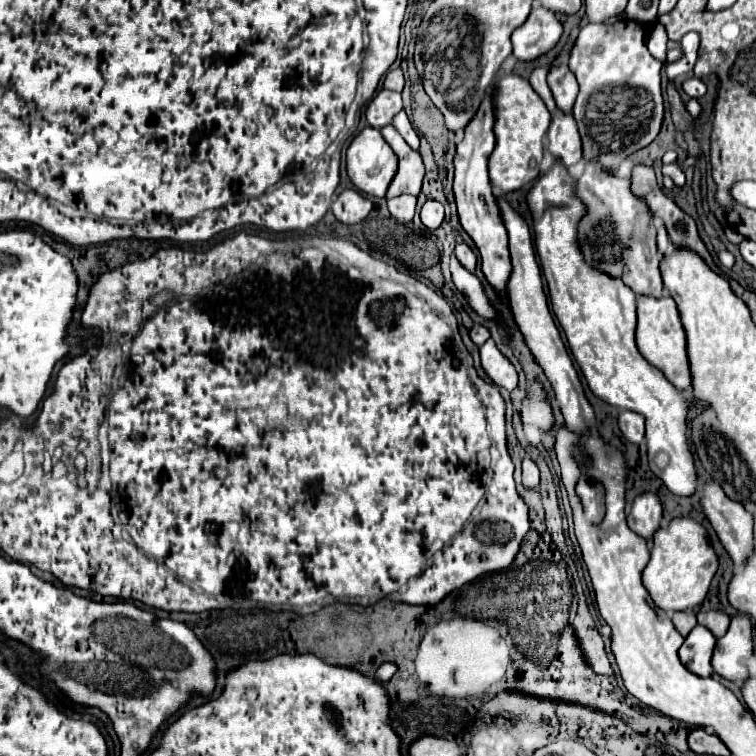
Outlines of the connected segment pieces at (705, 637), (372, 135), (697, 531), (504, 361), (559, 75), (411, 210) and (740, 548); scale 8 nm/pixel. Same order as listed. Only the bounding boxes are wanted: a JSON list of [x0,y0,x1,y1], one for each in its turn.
[[679,625,715,677],[347,127,397,199],[643,517,719,611],[479,339,517,391],[547,65,579,113],[387,195,417,223],[703,483,753,569]]

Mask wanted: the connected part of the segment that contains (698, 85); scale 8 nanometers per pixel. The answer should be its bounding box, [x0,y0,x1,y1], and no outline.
[683,77,707,99]

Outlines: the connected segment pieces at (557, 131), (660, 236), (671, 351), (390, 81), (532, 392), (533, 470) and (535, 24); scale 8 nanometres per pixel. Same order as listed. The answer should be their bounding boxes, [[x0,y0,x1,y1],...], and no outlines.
[[547,111,583,167],[655,217,671,255],[637,297,691,391],[385,69,405,91],[521,381,553,431],[523,457,539,489],[513,7,563,61]]

